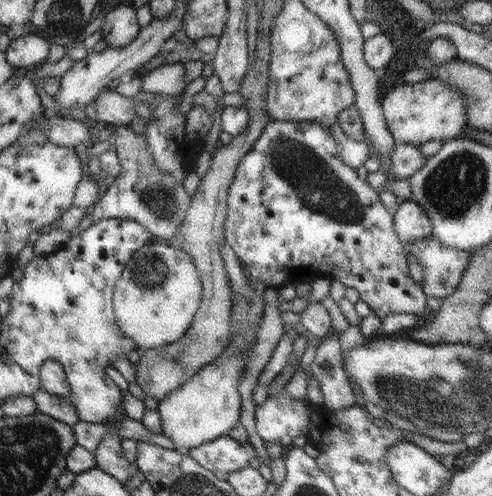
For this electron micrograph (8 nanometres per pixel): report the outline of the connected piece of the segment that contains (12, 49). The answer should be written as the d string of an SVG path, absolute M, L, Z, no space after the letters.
M34 34L21 35L12 39L6 48L6 61L14 68L29 68L35 64L44 65L49 55L49 42Z

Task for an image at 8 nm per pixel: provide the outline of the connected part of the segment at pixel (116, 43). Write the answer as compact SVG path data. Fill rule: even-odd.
M125 1L108 12L101 29L108 47L124 49L130 45L140 33L135 2Z

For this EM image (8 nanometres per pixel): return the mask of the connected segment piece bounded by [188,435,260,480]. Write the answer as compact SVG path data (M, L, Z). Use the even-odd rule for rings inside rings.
M230 435L219 436L189 449L188 455L203 468L214 473L218 479L224 480L227 480L232 472L249 466L252 458L260 459L252 443L247 441L242 444Z

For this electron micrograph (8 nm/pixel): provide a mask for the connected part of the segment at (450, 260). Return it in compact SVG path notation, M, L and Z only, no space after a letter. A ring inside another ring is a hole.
M434 235L419 238L413 243L406 243L405 251L408 254L408 259L414 257L422 265L423 278L421 281L421 289L426 293L426 296L432 296L432 298L439 300L450 296L455 290L455 287L460 284L464 271L468 267L470 256L473 254L470 251L461 251L457 248L449 247L443 242L438 241Z

